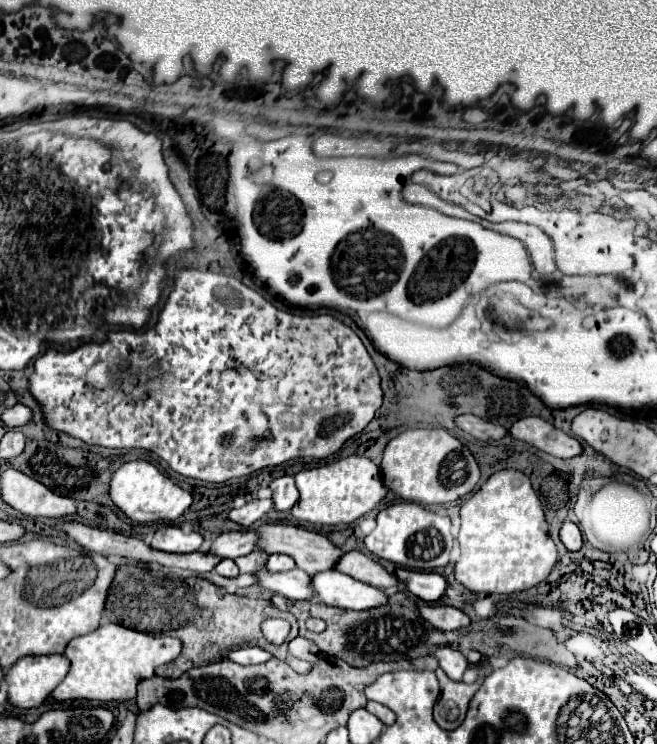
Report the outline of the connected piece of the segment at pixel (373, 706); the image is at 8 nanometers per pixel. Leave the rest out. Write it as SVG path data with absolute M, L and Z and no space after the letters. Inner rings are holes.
M367 702L367 706L365 706L371 714L375 714L385 726L391 726L393 722L395 722L395 712L393 710L389 710L387 706L383 706L383 704L377 704L377 702Z

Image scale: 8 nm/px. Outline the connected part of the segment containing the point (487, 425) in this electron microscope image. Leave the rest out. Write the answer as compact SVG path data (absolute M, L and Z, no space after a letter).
M465 414L465 416L457 416L455 418L459 428L469 432L473 438L477 440L501 440L503 436L507 436L507 430L503 426L497 426L493 422L487 422L483 418L477 418L477 416L471 416L471 414Z

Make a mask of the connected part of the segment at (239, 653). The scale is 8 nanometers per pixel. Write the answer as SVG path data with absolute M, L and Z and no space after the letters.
M257 646L253 648L239 648L239 650L233 650L229 652L227 656L231 662L235 664L261 664L261 662L267 662L271 658L271 654L267 654L267 650L261 650Z

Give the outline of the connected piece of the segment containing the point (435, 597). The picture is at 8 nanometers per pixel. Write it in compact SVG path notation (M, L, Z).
M397 568L395 574L401 582L405 582L411 594L415 594L417 598L425 602L439 602L449 588L445 576L437 572L417 572L417 570L407 570L407 568Z

